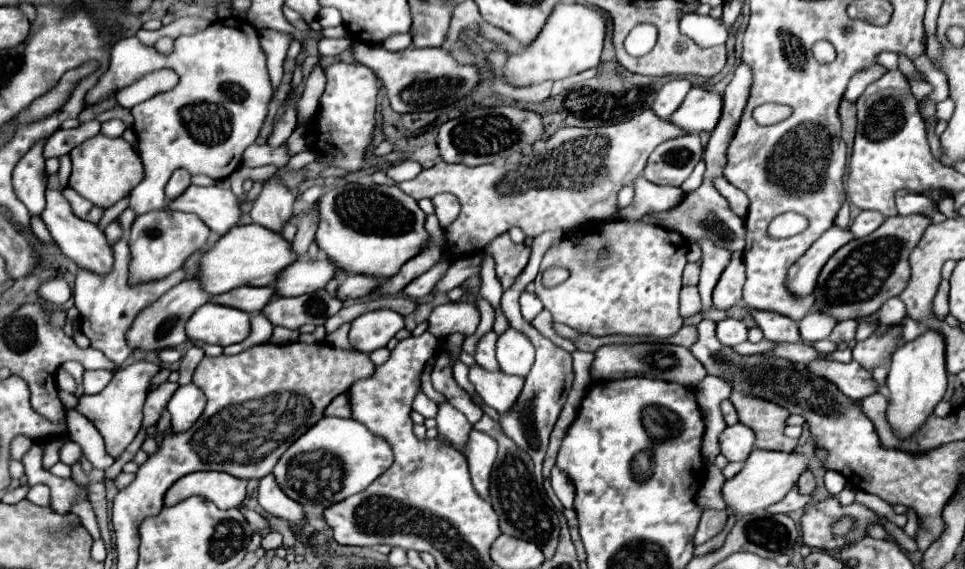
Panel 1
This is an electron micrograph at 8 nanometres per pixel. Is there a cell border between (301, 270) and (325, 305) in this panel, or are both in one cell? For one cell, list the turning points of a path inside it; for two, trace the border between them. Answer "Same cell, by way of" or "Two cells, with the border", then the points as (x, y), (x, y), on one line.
Two cells, with the border (275, 297), (302, 296), (305, 292), (313, 293), (324, 289)

